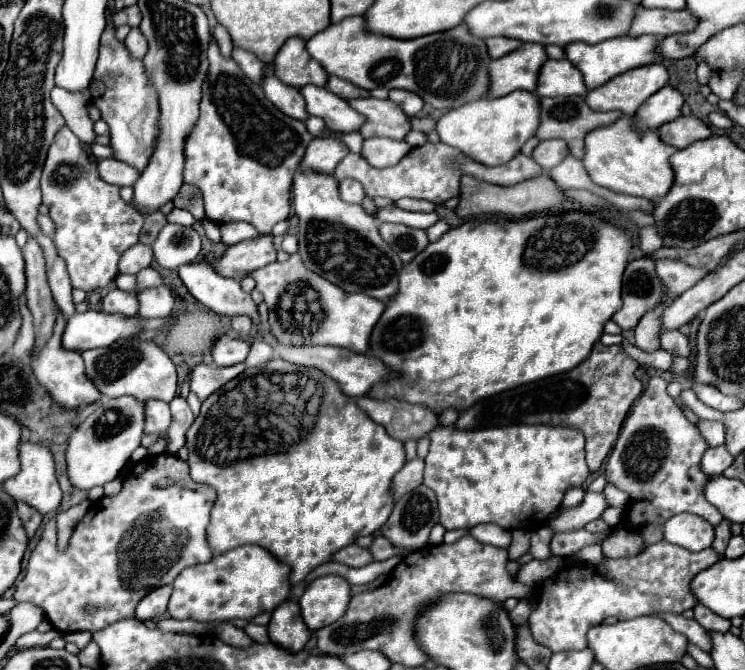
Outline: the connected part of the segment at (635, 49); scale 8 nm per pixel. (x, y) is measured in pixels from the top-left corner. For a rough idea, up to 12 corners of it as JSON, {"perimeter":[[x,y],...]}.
{"perimeter":[[652,35],[596,45],[574,41],[566,59],[588,89],[654,63]]}

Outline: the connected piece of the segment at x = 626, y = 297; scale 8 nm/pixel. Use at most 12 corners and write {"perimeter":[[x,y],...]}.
{"perimeter":[[650,257],[630,261],[614,321],[634,329],[668,291]]}

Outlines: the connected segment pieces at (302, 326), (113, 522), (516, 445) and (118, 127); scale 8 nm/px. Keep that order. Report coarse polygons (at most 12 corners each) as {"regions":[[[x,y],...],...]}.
{"regions":[[[304,269],[250,277],[280,345],[368,351],[384,303]],[[150,455],[66,549],[46,523],[14,599],[62,633],[134,617],[214,557],[216,493]],[[436,427],[446,529],[542,527],[590,471],[576,429]],[[114,27],[90,83],[114,157],[144,171],[158,97]]]}

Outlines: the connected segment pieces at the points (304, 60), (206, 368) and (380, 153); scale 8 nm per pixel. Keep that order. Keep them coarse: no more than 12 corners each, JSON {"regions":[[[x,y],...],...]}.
{"regions":[[[292,37],[272,61],[280,81],[296,89],[324,87],[324,69]],[[196,365],[190,391],[206,401],[246,367]],[[364,139],[376,163],[396,165],[412,147],[406,141]]]}

